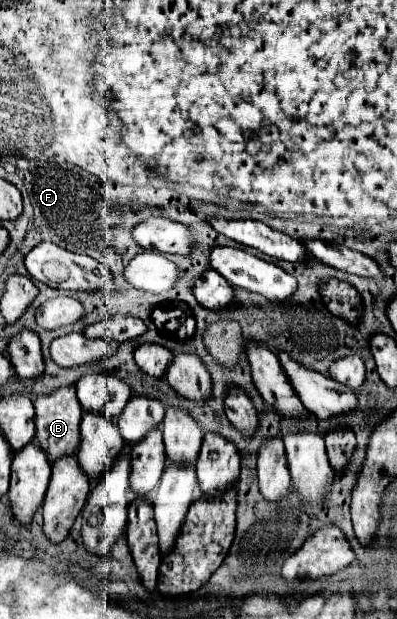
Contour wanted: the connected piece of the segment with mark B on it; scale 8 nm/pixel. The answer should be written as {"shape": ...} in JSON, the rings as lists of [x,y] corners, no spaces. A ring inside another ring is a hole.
{"shape":[[[65,385],[55,389],[49,395],[39,395],[35,401],[35,437],[41,447],[47,451],[49,461],[55,461],[59,455],[71,453],[79,447],[79,421],[81,421],[81,403],[75,395],[75,385]]]}

